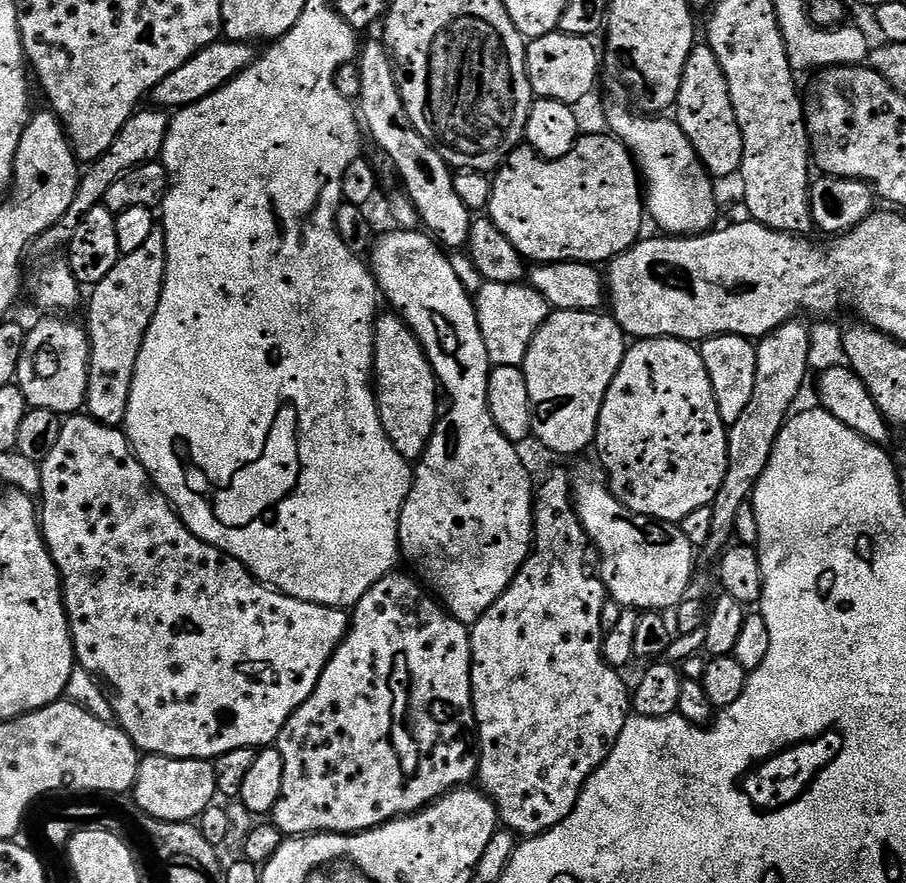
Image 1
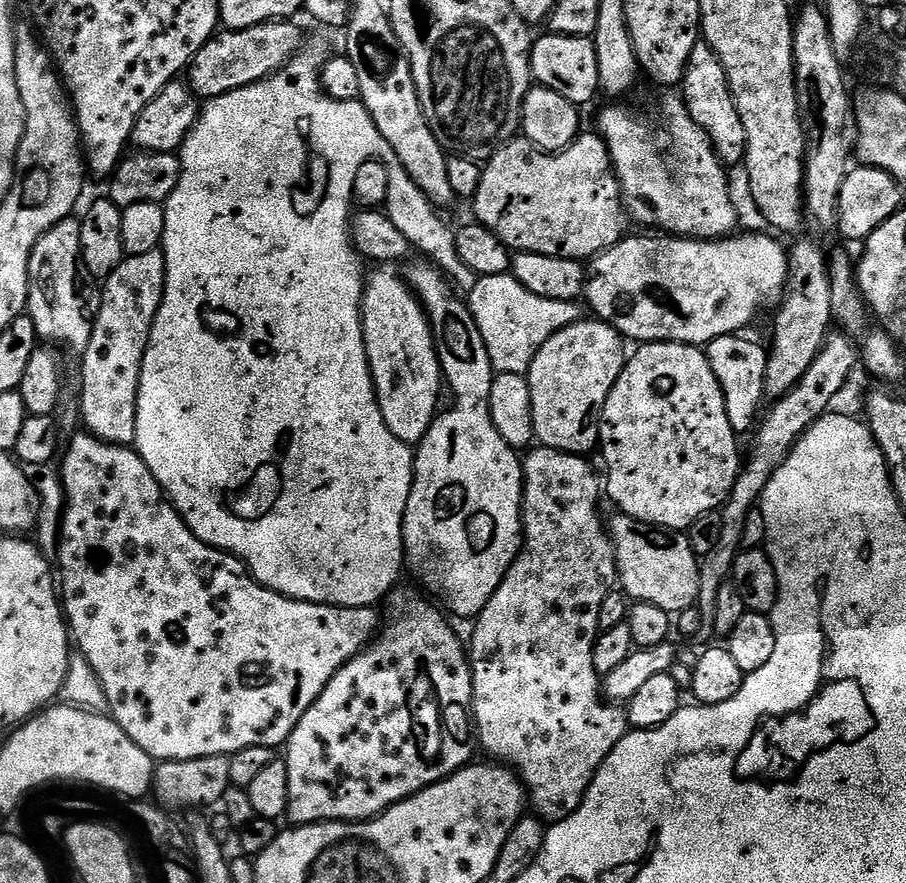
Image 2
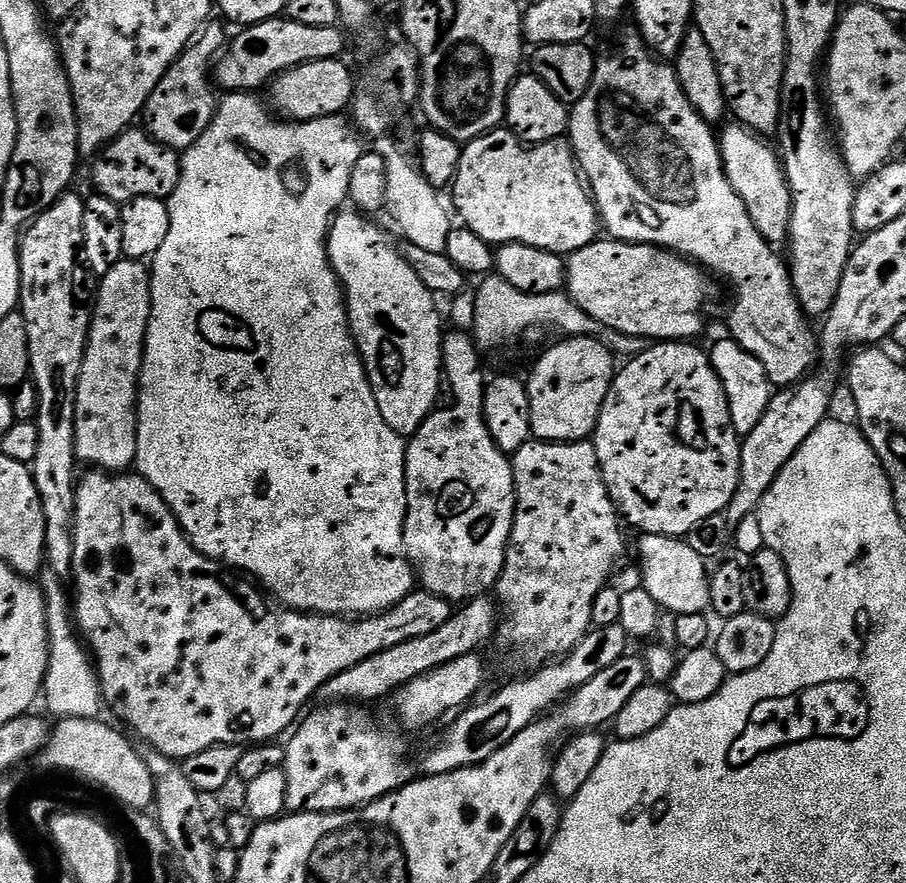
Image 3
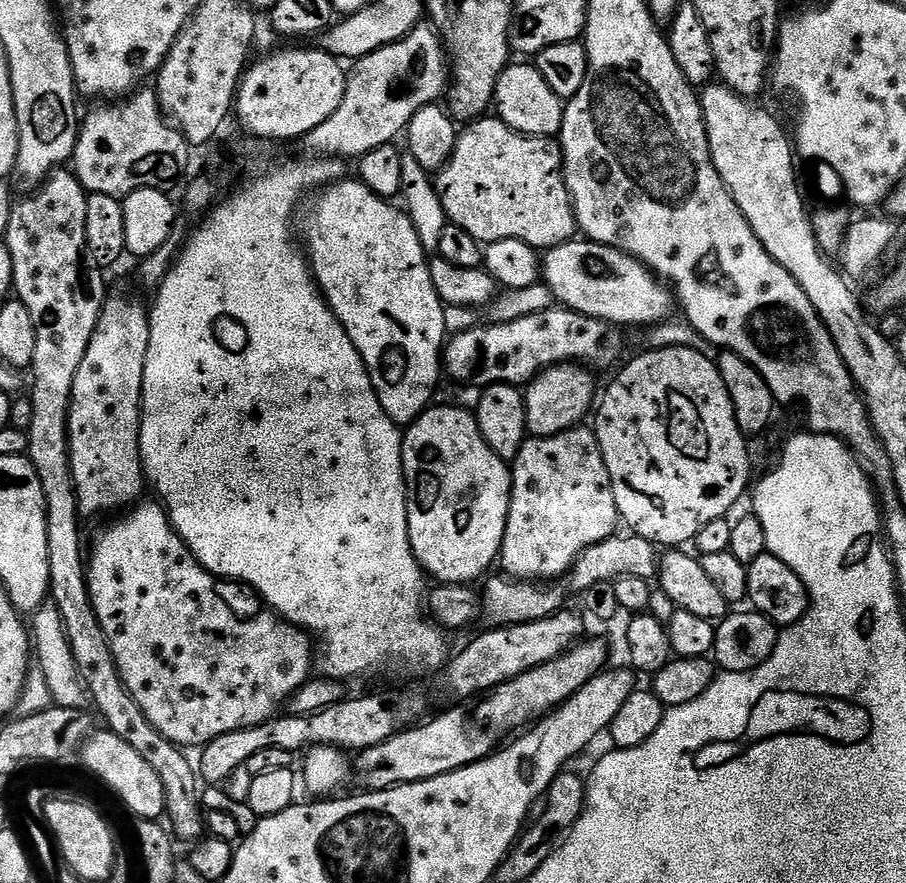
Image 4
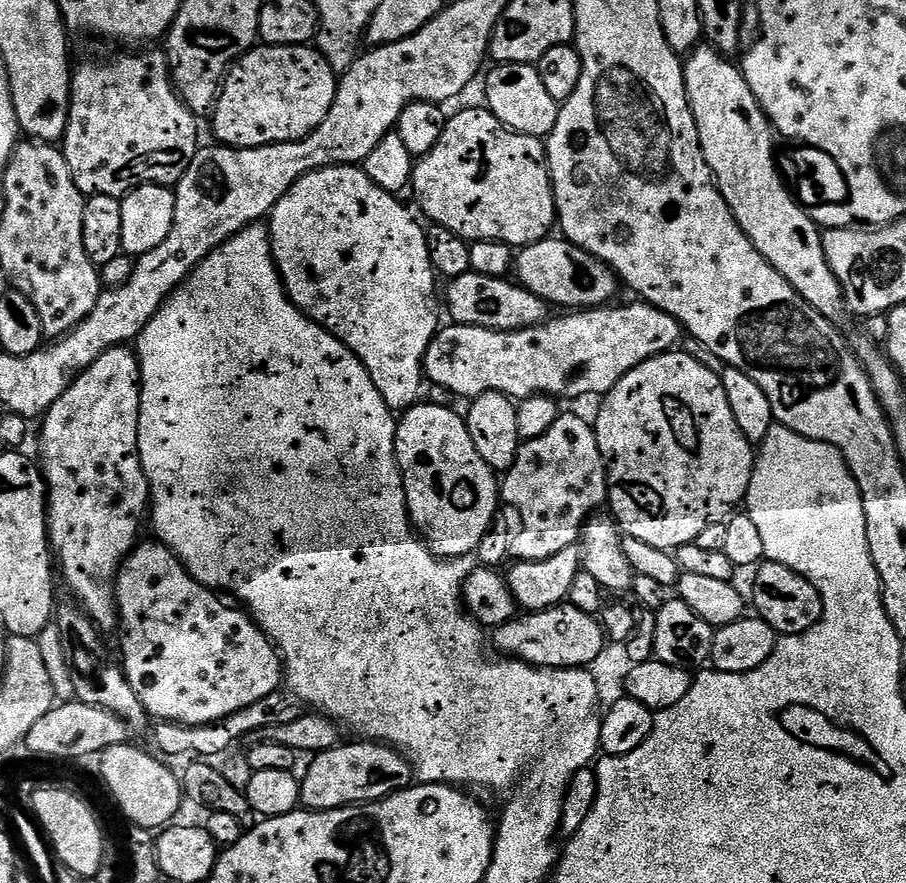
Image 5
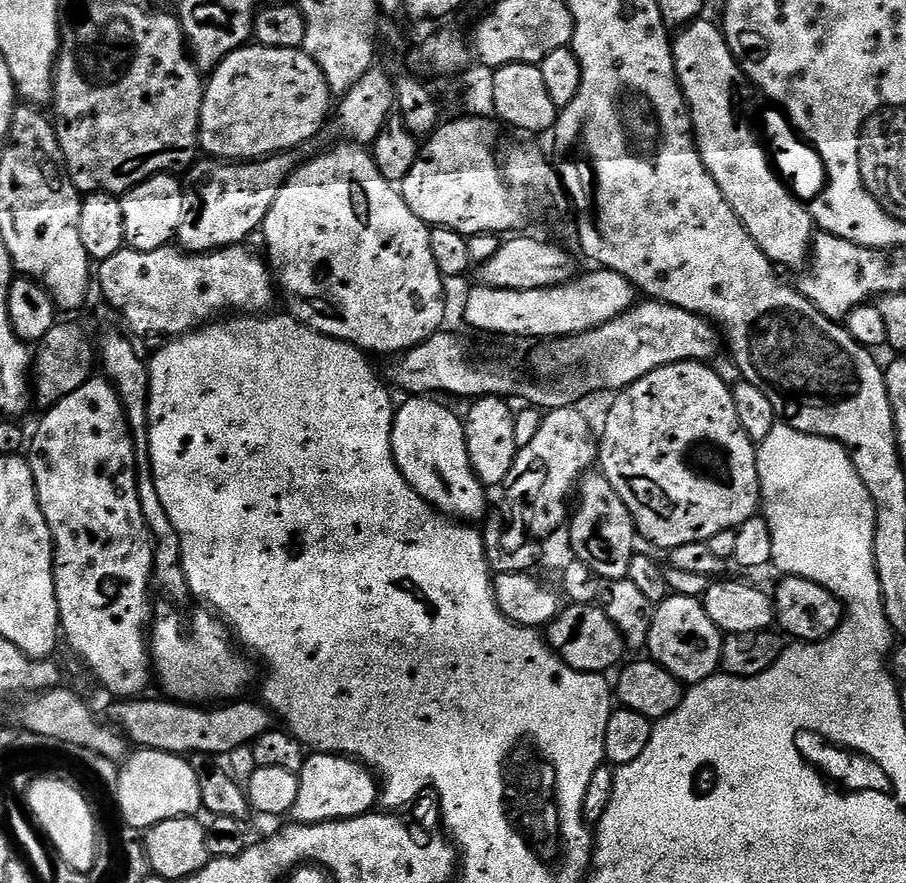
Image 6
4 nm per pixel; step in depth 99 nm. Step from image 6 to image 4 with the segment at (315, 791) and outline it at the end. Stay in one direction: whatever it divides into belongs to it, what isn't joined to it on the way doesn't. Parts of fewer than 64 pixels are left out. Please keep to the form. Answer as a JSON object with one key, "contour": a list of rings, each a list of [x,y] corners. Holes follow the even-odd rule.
{"contour":[[[604,638],[591,639],[581,639],[563,656],[534,670],[526,670],[526,674],[500,684],[475,702],[465,703],[468,704],[465,708],[452,708],[434,717],[429,724],[417,723],[378,746],[370,746],[355,757],[355,783],[357,780],[361,784],[359,787],[369,792],[381,792],[387,788],[396,788],[399,784],[438,778],[447,772],[457,772],[467,764],[485,760],[501,747],[500,739],[507,732],[515,733],[559,708],[575,692],[582,690],[586,682],[605,670],[609,665],[608,643]]]}

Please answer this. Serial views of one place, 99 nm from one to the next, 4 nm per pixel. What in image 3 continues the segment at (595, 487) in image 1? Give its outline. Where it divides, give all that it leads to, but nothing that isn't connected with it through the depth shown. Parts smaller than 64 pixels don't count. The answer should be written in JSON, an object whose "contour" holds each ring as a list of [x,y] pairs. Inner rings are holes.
{"contour":[[[644,534],[640,540],[640,568],[644,571],[642,586],[660,604],[665,613],[682,614],[707,613],[710,608],[709,565],[694,550],[690,550],[687,539],[675,536]]]}

